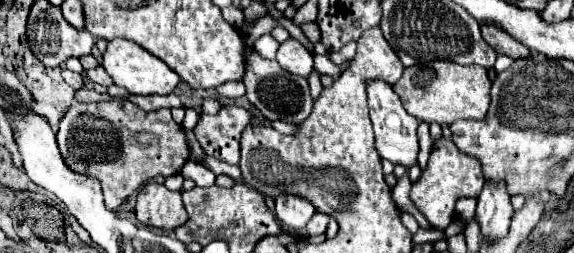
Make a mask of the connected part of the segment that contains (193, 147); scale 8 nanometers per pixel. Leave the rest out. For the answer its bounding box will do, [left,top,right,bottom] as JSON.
[185,131,204,162]

